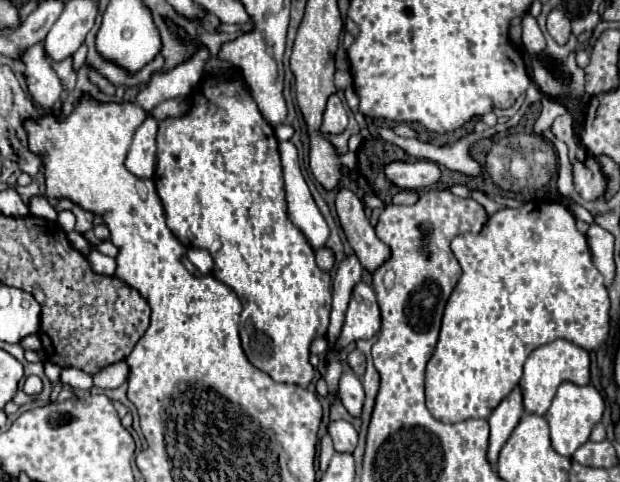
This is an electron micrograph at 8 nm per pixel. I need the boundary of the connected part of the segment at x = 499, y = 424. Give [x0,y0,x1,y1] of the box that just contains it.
[488,386,524,464]

